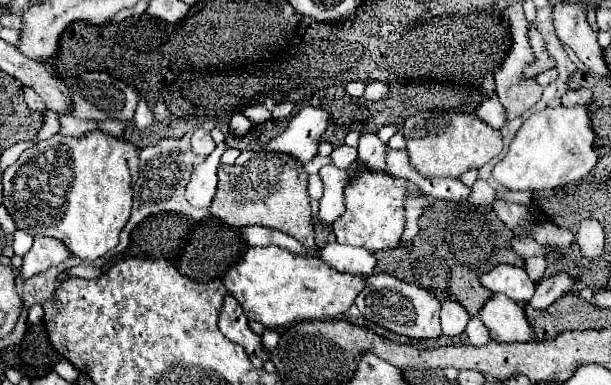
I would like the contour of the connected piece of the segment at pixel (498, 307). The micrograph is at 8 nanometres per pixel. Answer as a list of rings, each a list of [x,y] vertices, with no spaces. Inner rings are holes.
[[[493,295],[483,305],[479,319],[485,323],[495,341],[513,343],[531,339],[531,325],[525,319],[523,307],[519,307],[507,295]]]

